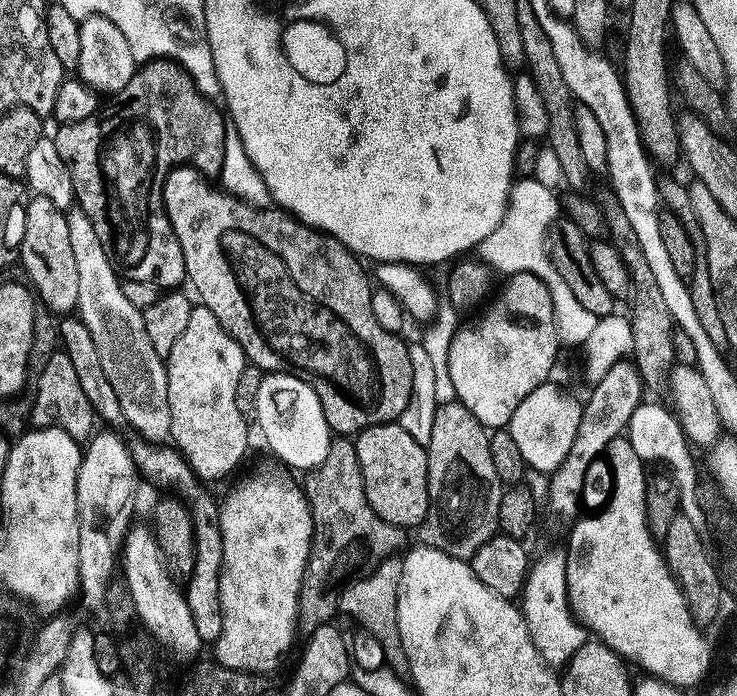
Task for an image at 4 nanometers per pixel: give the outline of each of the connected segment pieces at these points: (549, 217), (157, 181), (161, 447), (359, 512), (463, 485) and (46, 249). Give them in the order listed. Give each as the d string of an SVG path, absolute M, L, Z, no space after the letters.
M533 178L527 180L517 179L512 185L512 199L508 201L508 212L504 221L482 242L478 249L478 256L483 263L497 273L508 272L515 274L525 272L534 274L550 290L550 298L554 302L554 314L556 315L556 329L561 345L565 349L581 349L590 338L590 334L597 329L601 317L590 314L578 302L574 290L566 283L566 278L558 274L558 270L552 264L552 257L548 255L548 234L553 224L561 219L560 200L557 193Z
M154 60L143 65L113 100L116 101L109 108L101 107L95 116L80 124L67 125L58 136L60 153L74 182L76 204L94 222L106 258L110 258L114 270L125 281L153 284L163 290L179 289L180 283L188 280L188 271L184 251L164 208L164 183L177 166L197 168L201 176L209 178L221 175L224 147L230 133L225 113L221 109L220 113L212 105L215 103L200 93L192 75L174 60Z
M133 435L127 441L130 454L133 456L137 469L145 481L165 488L165 493L175 494L188 506L194 522L196 534L196 565L192 579L187 581L186 595L190 614L194 614L194 626L198 626L198 634L204 639L205 645L215 645L222 634L222 594L220 593L220 579L224 573L224 543L222 542L222 526L220 525L219 499L212 497L207 483L198 479L186 458L175 447L164 444L154 444L144 437Z
M334 460L322 462L320 466L307 473L305 483L305 495L308 504L312 507L312 521L316 523L317 533L312 537L312 553L308 559L308 573L304 575L304 585L300 596L320 596L320 620L316 620L319 628L327 628L338 616L338 590L361 579L367 578L380 567L386 560L393 559L394 552L390 549L396 544L398 529L392 524L387 524L370 506L366 498L366 482L362 478L360 464L353 463L350 466L340 468Z
M449 402L439 405L436 409L436 417L434 418L434 430L430 434L430 442L427 444L428 449L428 481L430 482L430 510L426 522L419 529L418 535L421 536L423 543L427 547L438 550L442 554L446 554L455 560L463 560L471 562L474 554L478 554L478 550L482 550L482 546L486 546L486 542L490 542L490 538L497 535L500 527L500 511L502 510L502 498L506 491L506 485L498 478L498 470L494 470L494 457L490 455L490 432L489 429L483 428L478 422L478 418L474 418L474 414L470 414L470 410L466 410L466 406L459 402Z
M32 196L27 201L24 216L24 232L20 242L19 263L23 265L27 274L33 279L33 289L38 297L39 303L49 308L47 311L52 314L72 314L78 309L78 261L74 259L74 246L70 242L70 226L68 217L50 198Z

